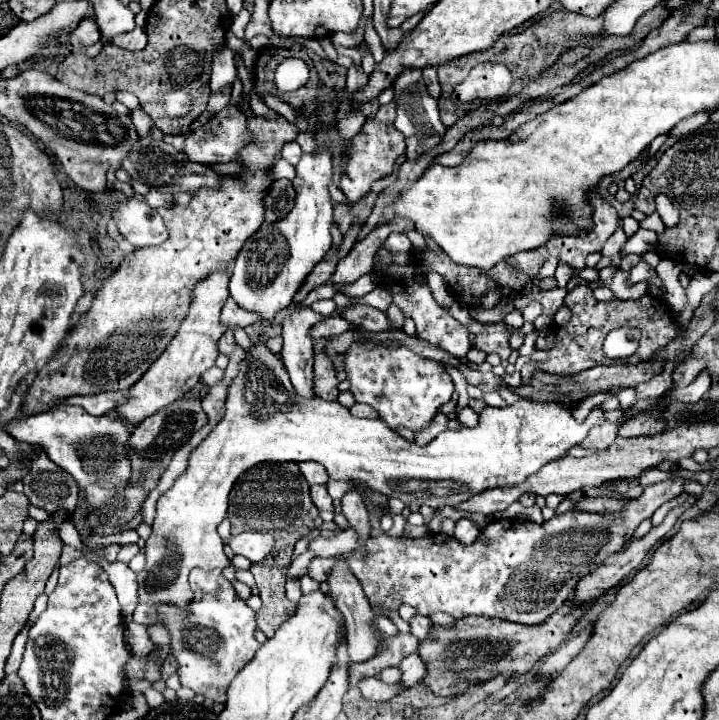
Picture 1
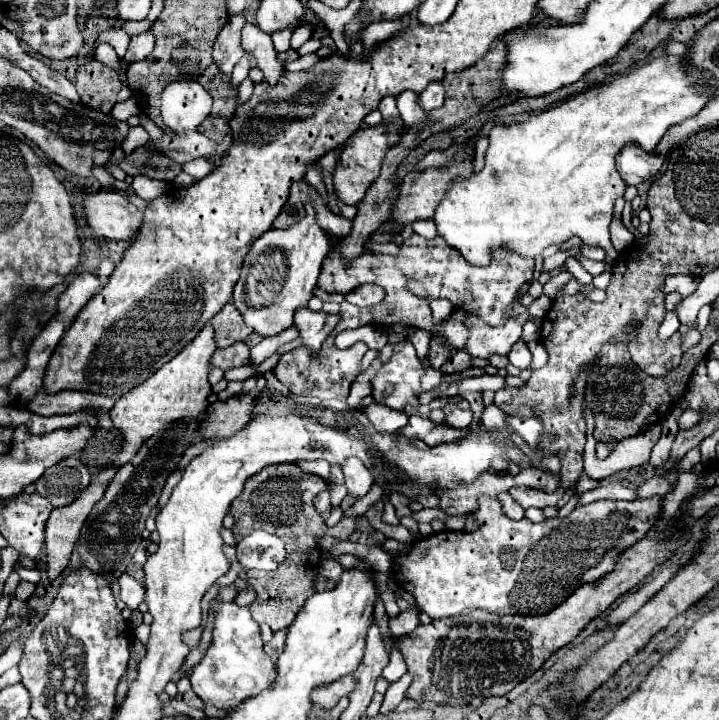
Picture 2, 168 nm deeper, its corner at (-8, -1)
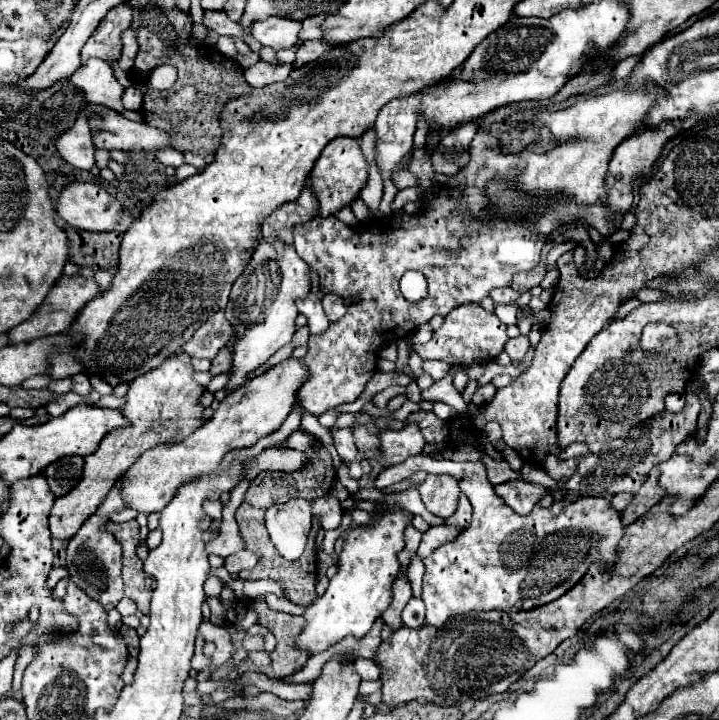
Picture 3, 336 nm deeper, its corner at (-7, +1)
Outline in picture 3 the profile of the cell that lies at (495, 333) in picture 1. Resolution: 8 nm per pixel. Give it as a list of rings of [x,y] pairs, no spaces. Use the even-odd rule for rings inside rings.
[[[462,304],[444,318],[444,324],[438,330],[434,330],[430,342],[416,344],[412,348],[420,354],[422,360],[442,360],[450,366],[474,366],[494,360],[502,352],[506,342],[506,324],[502,324],[492,312],[486,312],[480,304]]]

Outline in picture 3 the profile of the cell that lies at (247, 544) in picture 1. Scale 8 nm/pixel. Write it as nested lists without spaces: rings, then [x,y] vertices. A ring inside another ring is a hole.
[[[240,550],[240,552],[236,552],[236,554],[232,554],[232,556],[228,556],[226,558],[226,570],[230,572],[230,574],[238,574],[240,570],[246,570],[246,568],[254,568],[258,564],[258,556],[254,554],[254,552],[250,552],[250,550]]]

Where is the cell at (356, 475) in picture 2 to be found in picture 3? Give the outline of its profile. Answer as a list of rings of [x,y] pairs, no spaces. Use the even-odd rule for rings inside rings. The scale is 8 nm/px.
[[[332,428],[332,438],[334,438],[334,446],[338,450],[338,454],[342,458],[352,460],[356,456],[356,442],[354,442],[354,430],[352,428]]]

